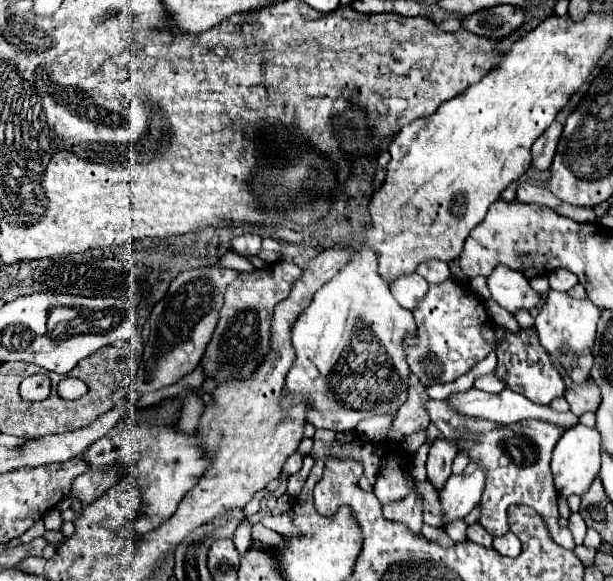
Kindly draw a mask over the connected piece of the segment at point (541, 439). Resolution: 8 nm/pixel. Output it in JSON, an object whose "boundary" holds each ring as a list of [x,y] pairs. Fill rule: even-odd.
{"boundary":[[[429,399],[425,403],[425,411],[445,437],[457,437],[457,441],[461,441],[461,449],[469,451],[473,461],[481,461],[481,465],[489,467],[489,481],[481,497],[483,513],[479,517],[479,523],[493,537],[505,535],[509,531],[507,507],[527,505],[527,507],[533,507],[543,517],[555,543],[559,543],[565,549],[575,549],[569,529],[563,529],[557,525],[559,493],[555,489],[553,473],[551,473],[553,447],[565,433],[561,425],[553,425],[549,421],[539,421],[539,419],[527,419],[511,425],[499,425],[493,421],[475,421],[453,413],[453,409],[445,405],[445,401],[435,401],[435,399]]]}

